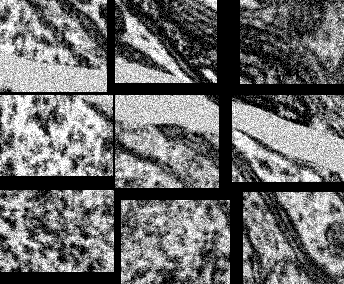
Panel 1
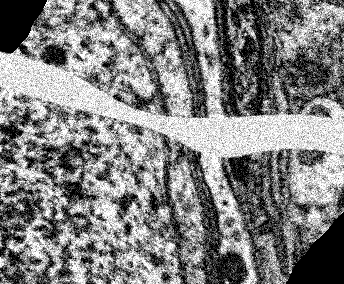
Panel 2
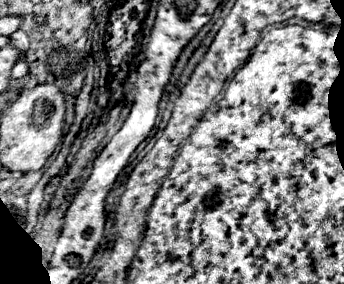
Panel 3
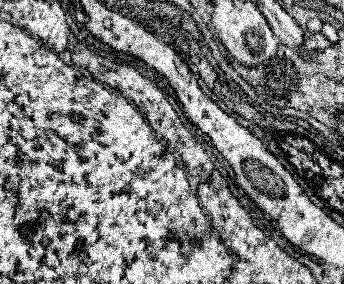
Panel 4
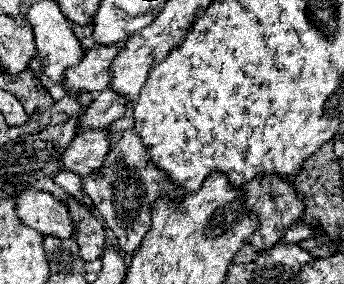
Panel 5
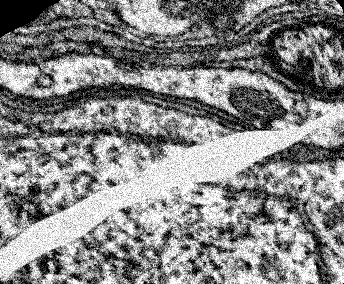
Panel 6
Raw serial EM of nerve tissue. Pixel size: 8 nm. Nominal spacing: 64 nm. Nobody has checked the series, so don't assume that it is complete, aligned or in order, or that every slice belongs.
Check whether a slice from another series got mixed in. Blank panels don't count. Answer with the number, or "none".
5

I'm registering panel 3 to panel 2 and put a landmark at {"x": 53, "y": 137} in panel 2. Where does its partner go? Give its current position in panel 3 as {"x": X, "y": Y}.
{"x": 290, "y": 144}

